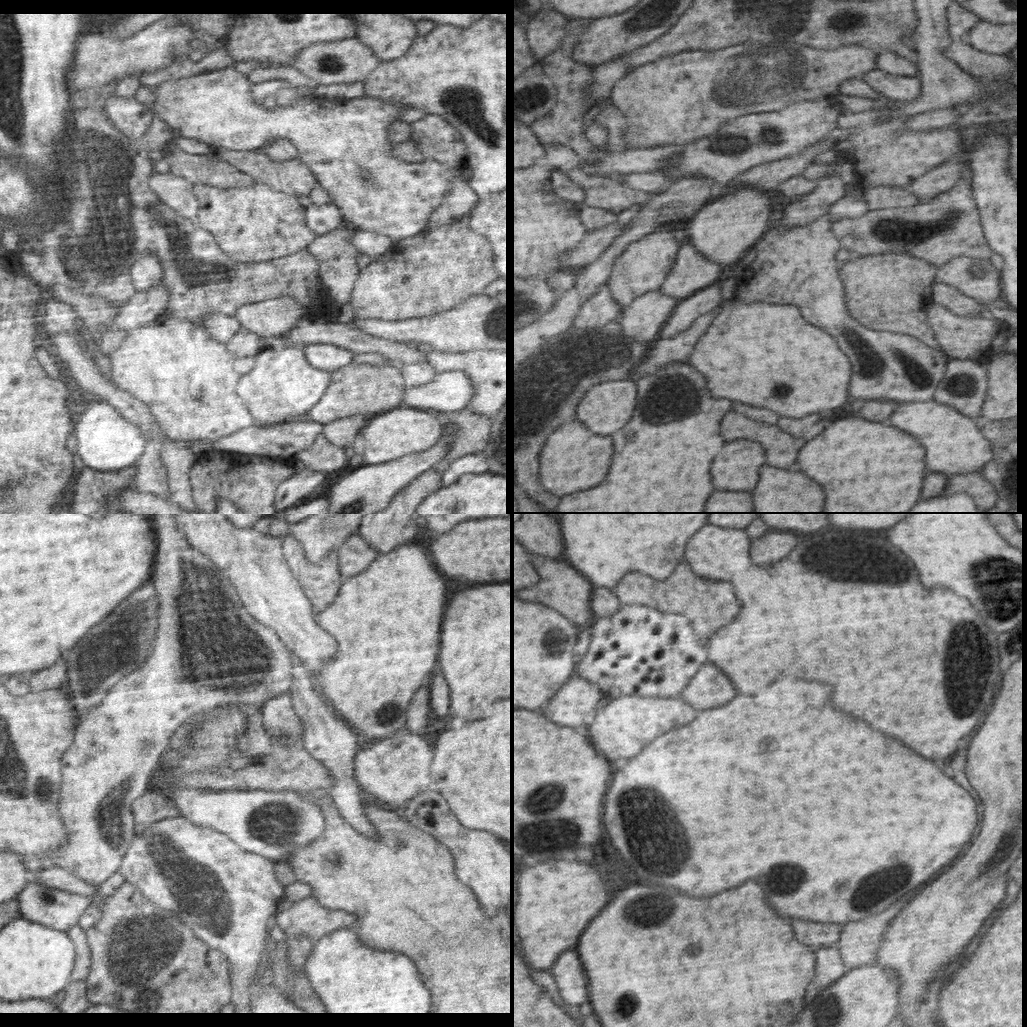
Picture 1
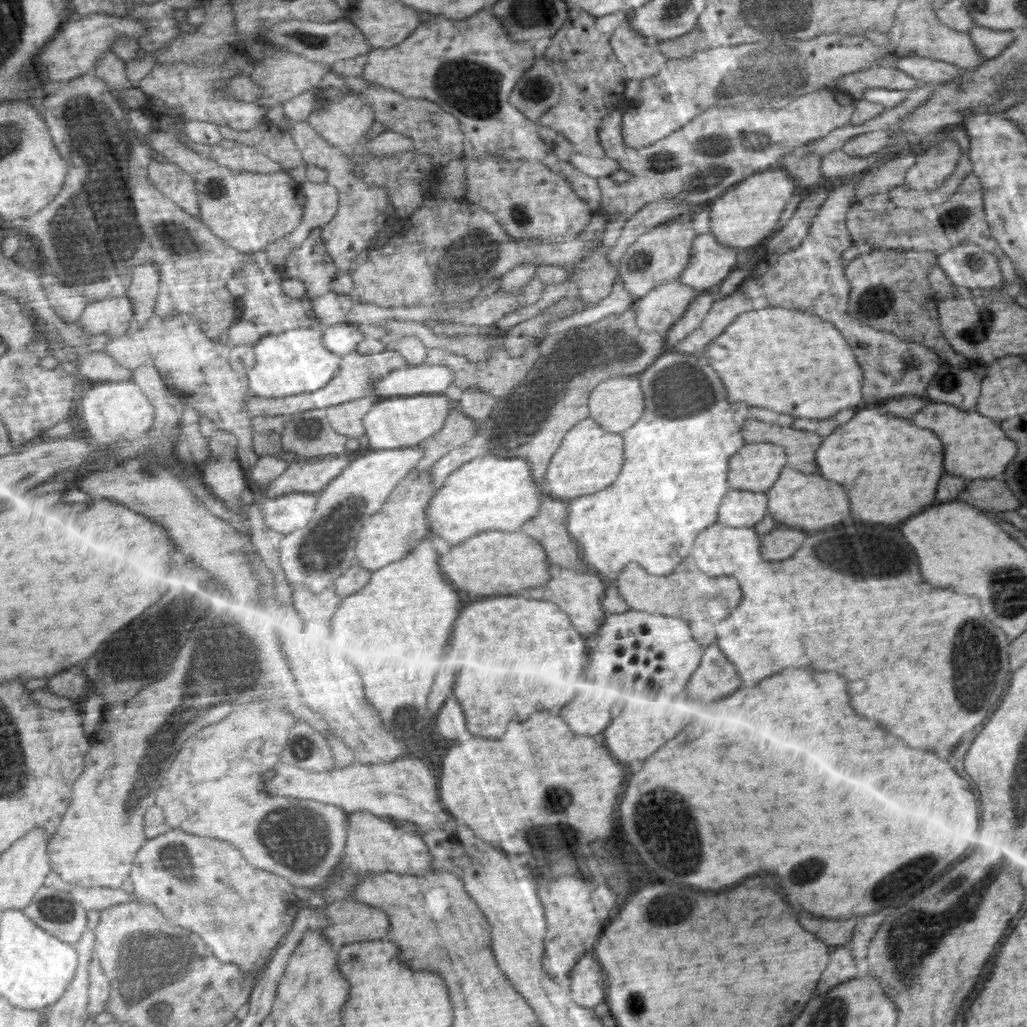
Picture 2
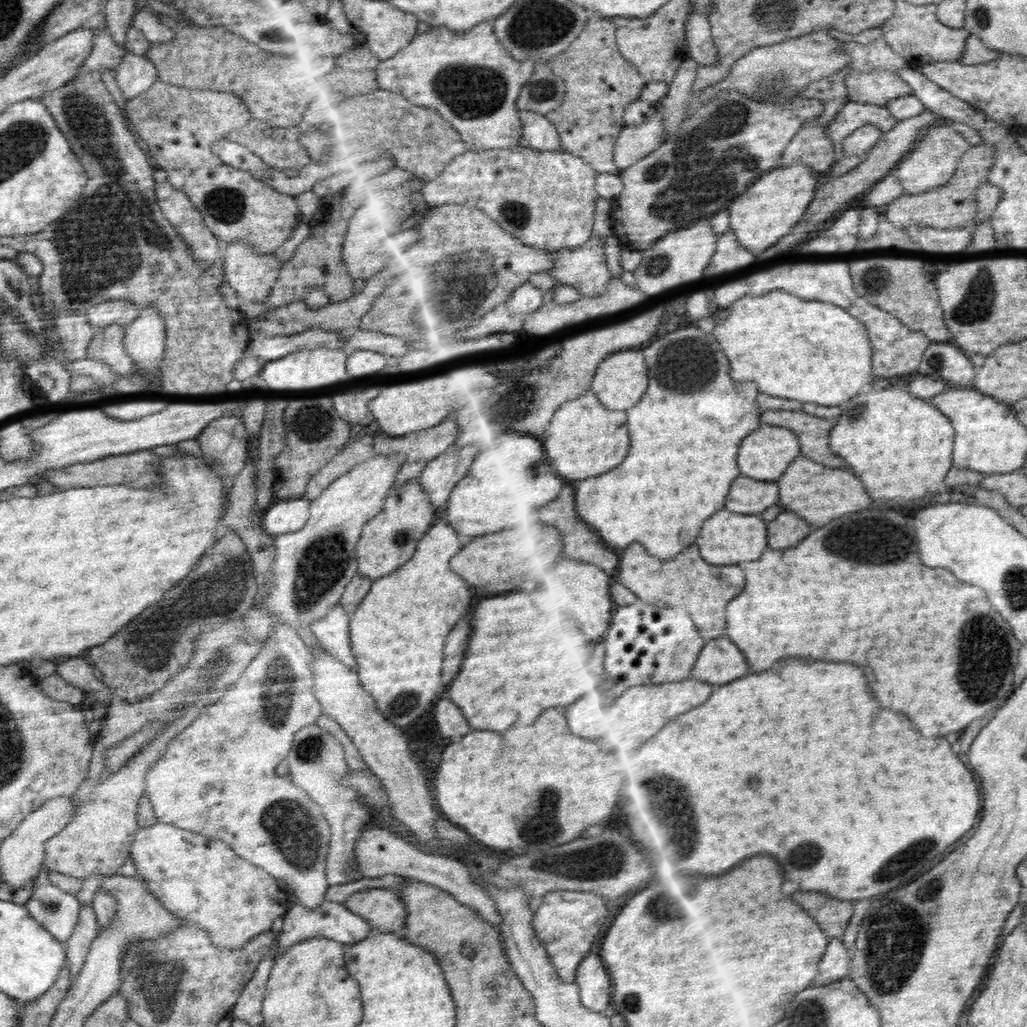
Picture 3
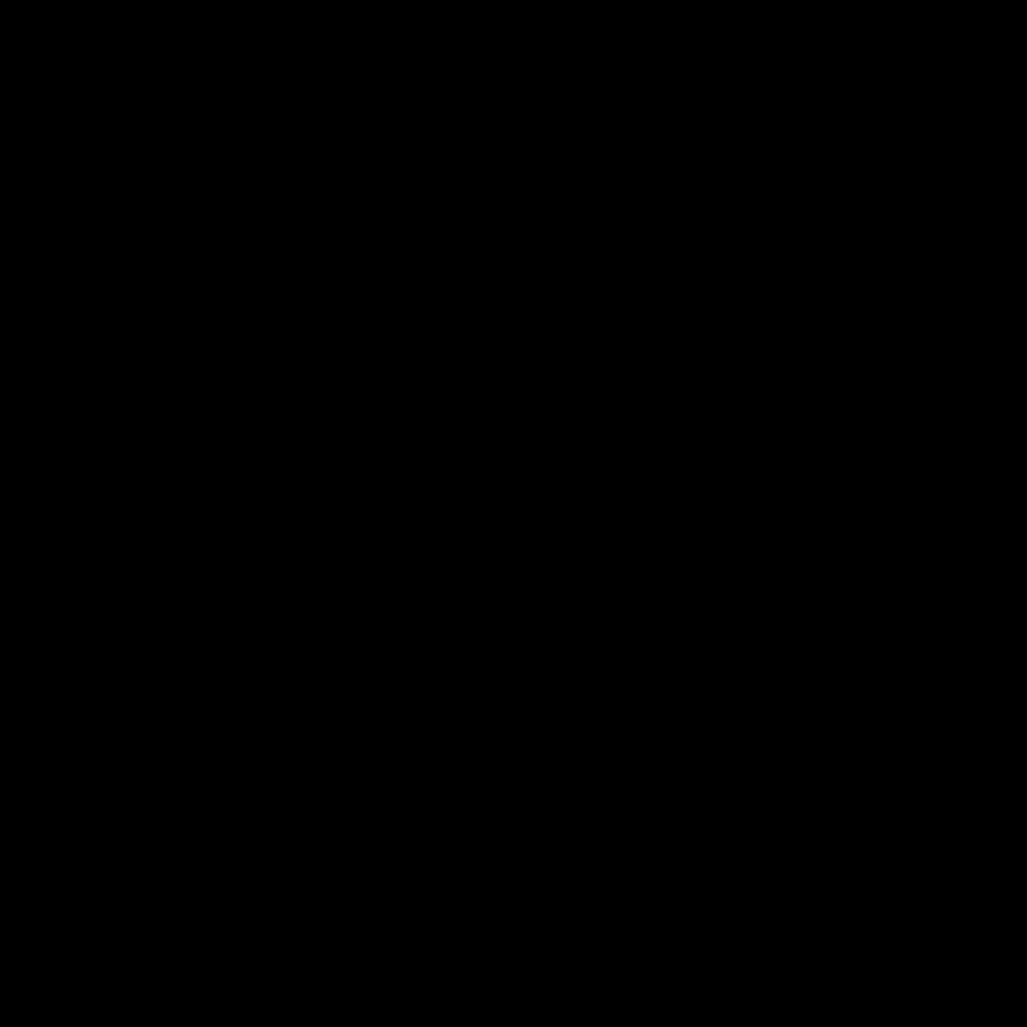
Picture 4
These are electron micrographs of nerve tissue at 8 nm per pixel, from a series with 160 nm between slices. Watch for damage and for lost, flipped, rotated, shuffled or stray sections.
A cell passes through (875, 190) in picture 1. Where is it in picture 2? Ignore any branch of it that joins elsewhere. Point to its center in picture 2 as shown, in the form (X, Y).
(902, 196)

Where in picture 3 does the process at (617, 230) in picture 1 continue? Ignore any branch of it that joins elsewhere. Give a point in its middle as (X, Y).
(465, 263)

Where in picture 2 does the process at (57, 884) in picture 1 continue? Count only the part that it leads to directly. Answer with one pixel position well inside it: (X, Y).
(99, 899)

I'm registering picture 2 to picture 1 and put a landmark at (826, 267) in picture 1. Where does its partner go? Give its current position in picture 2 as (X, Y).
(832, 267)

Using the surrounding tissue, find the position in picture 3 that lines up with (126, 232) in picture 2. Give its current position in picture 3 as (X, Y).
(135, 248)

